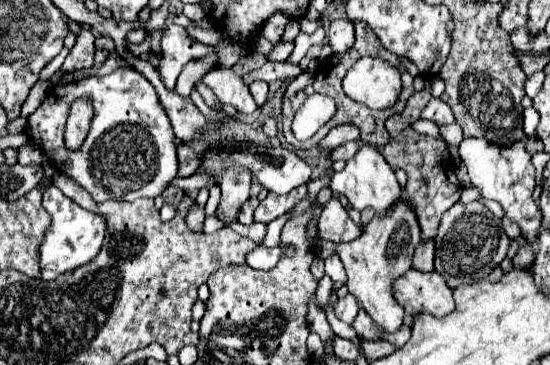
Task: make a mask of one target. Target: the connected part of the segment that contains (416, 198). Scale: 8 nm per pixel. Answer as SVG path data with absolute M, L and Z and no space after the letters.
M419 91L413 93L411 99L407 101L407 107L403 109L403 113L399 115L391 115L385 125L387 125L387 133L391 137L391 141L381 149L383 157L387 159L387 163L395 169L403 169L407 173L407 187L405 187L405 197L411 201L411 207L415 209L417 217L419 217L419 225L423 231L423 239L431 239L437 235L437 227L439 227L439 219L441 215L459 201L461 197L461 183L455 177L455 165L451 161L449 155L449 147L443 139L435 139L429 135L419 135L415 133L409 125L419 119L423 107L429 103L431 93L429 91Z

